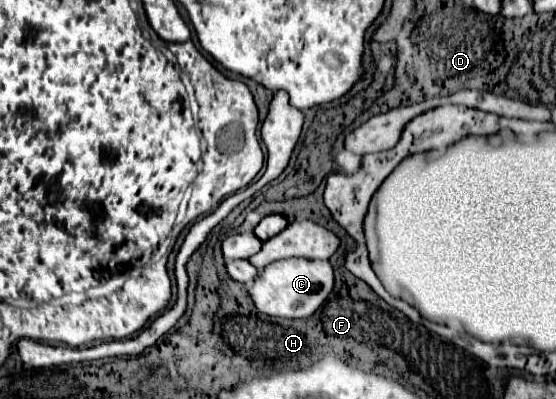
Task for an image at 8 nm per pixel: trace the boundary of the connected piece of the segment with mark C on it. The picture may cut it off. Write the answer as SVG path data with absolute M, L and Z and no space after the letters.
M281 259L269 263L247 287L259 313L285 319L309 319L333 291L333 269L329 261Z

